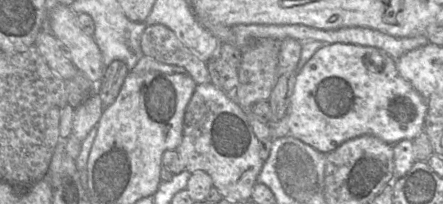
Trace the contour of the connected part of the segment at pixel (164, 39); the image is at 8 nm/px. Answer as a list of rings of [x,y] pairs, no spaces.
[[[148,26],[141,35],[140,43],[145,56],[185,68],[197,85],[210,82],[207,64],[196,57],[166,26]]]

